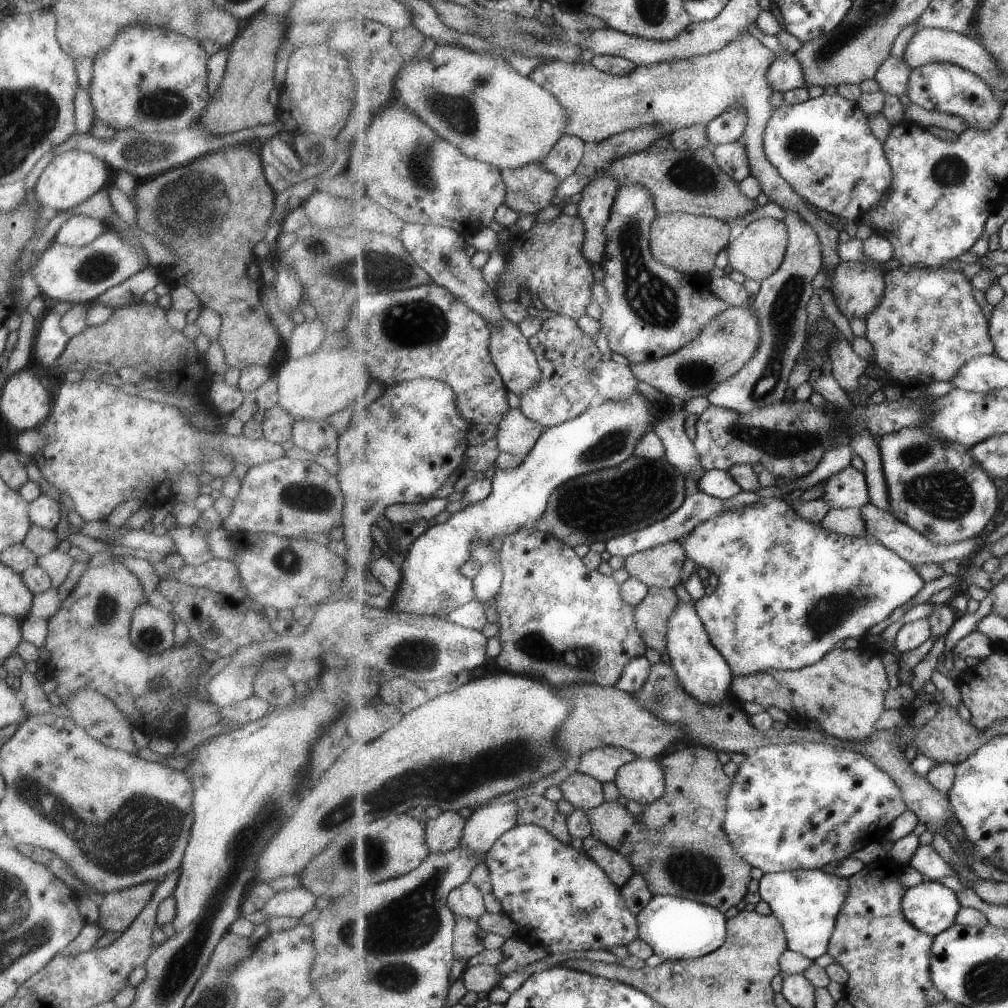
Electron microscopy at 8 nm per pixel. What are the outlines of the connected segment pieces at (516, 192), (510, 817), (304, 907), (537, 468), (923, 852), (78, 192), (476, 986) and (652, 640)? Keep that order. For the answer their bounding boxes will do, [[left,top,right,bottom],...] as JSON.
[[501,162,563,215],[460,801,519,855],[260,885,320,918],[376,389,680,619],[909,844,955,880],[33,149,108,215],[460,965,515,994],[635,587,680,654]]

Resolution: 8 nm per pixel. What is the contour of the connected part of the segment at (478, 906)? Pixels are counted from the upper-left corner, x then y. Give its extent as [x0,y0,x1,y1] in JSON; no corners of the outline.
[448,880,487,920]

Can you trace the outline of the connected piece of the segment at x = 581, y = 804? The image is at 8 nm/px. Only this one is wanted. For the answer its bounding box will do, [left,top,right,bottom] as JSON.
[559,772,605,809]

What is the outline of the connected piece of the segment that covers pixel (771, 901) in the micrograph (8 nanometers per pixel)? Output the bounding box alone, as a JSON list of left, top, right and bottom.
[759,869,850,960]

